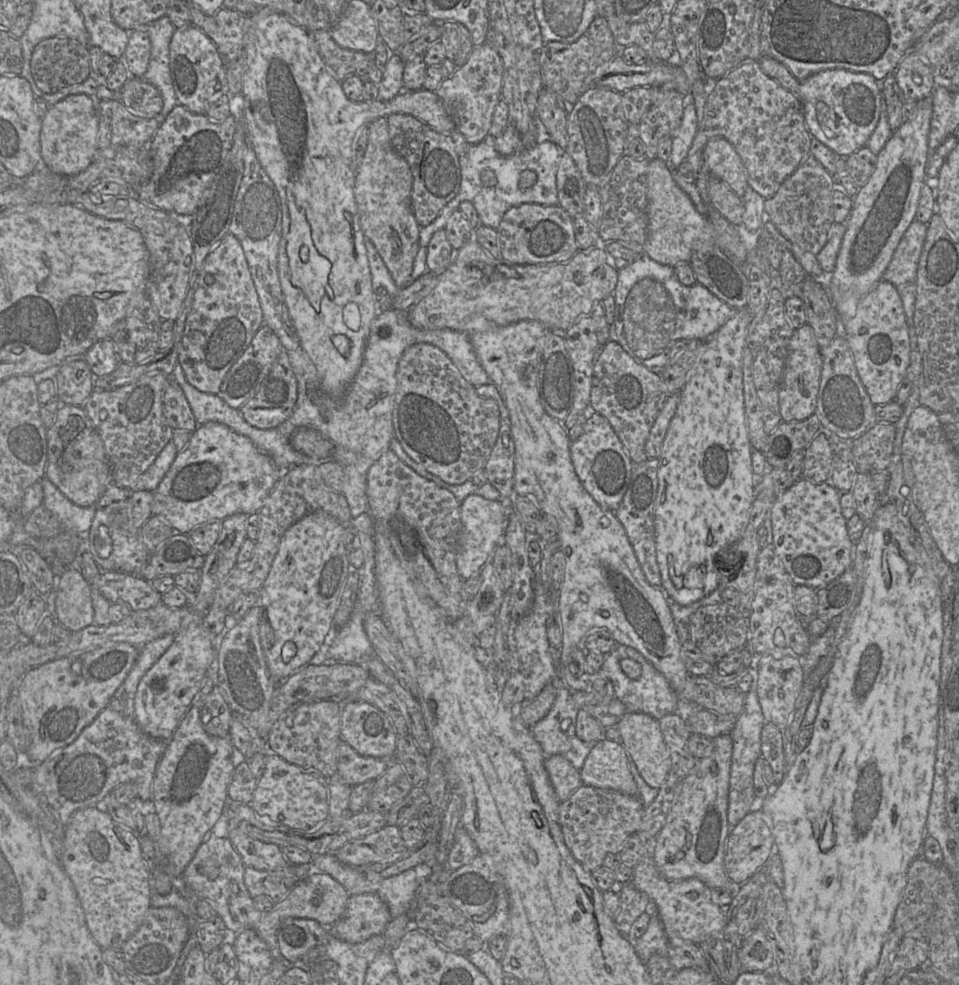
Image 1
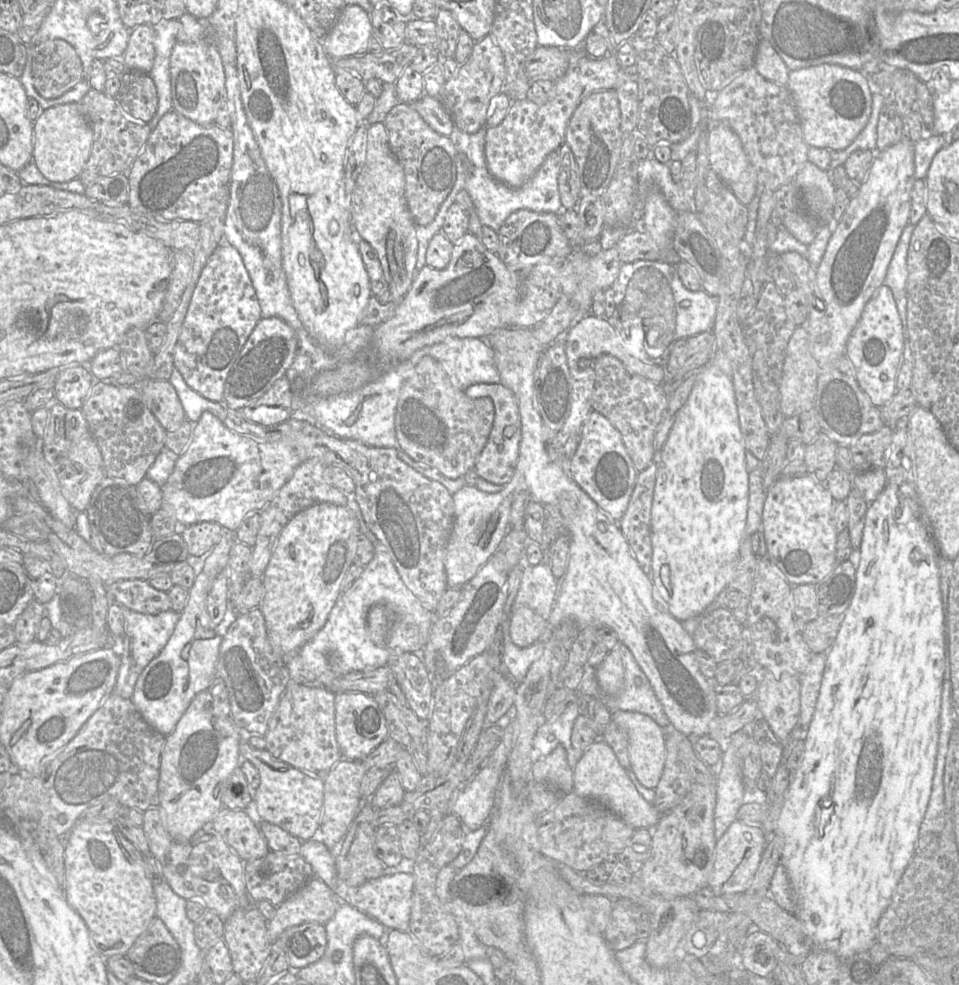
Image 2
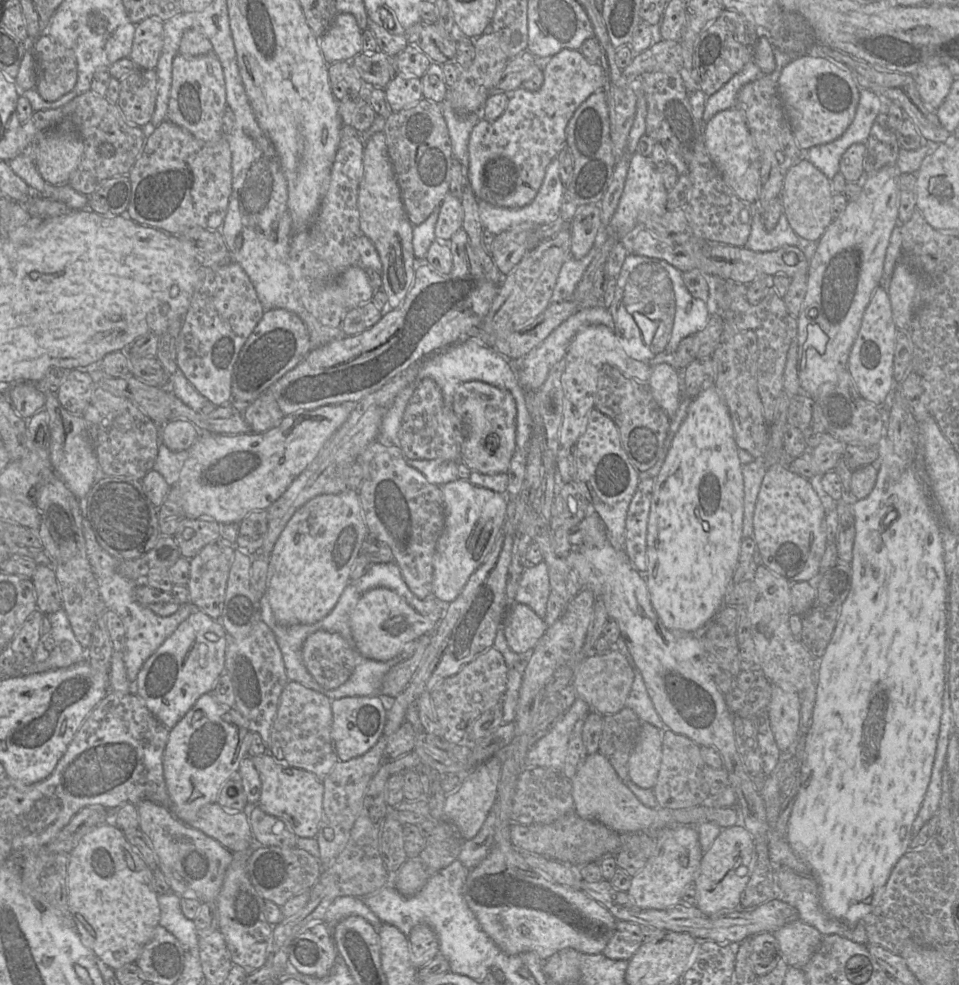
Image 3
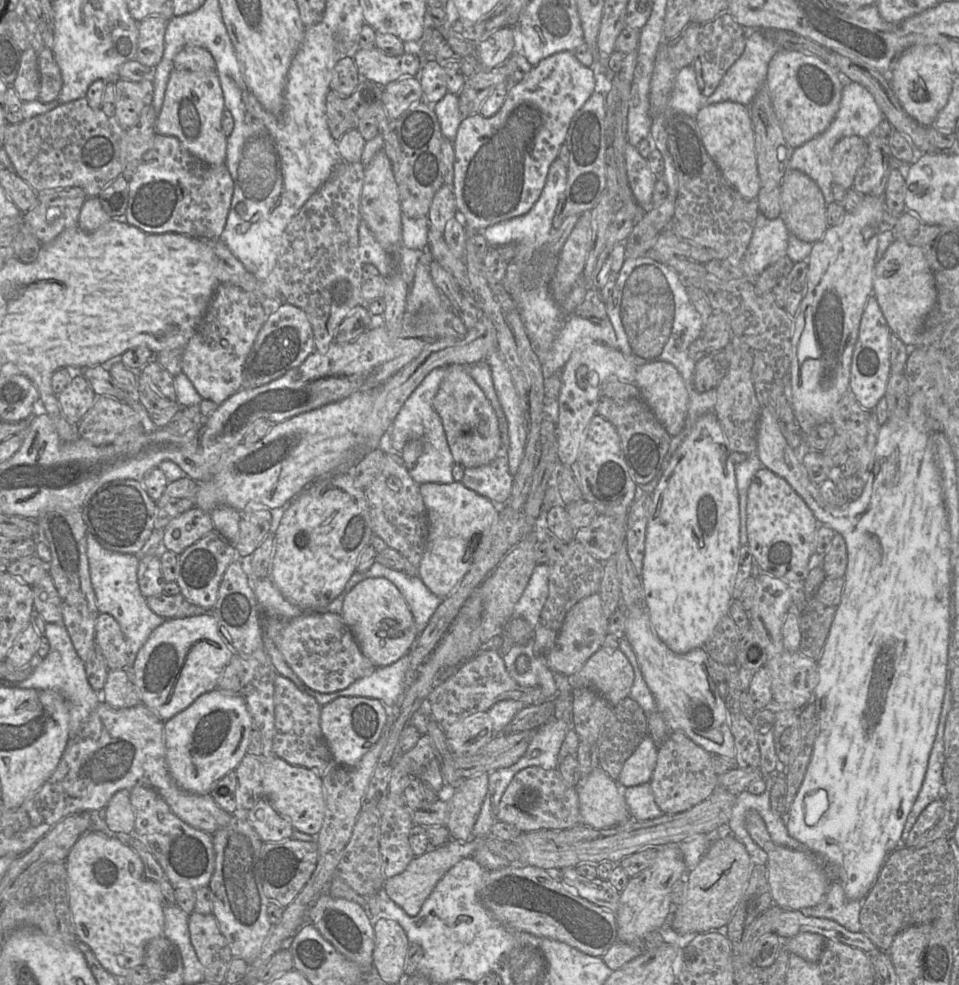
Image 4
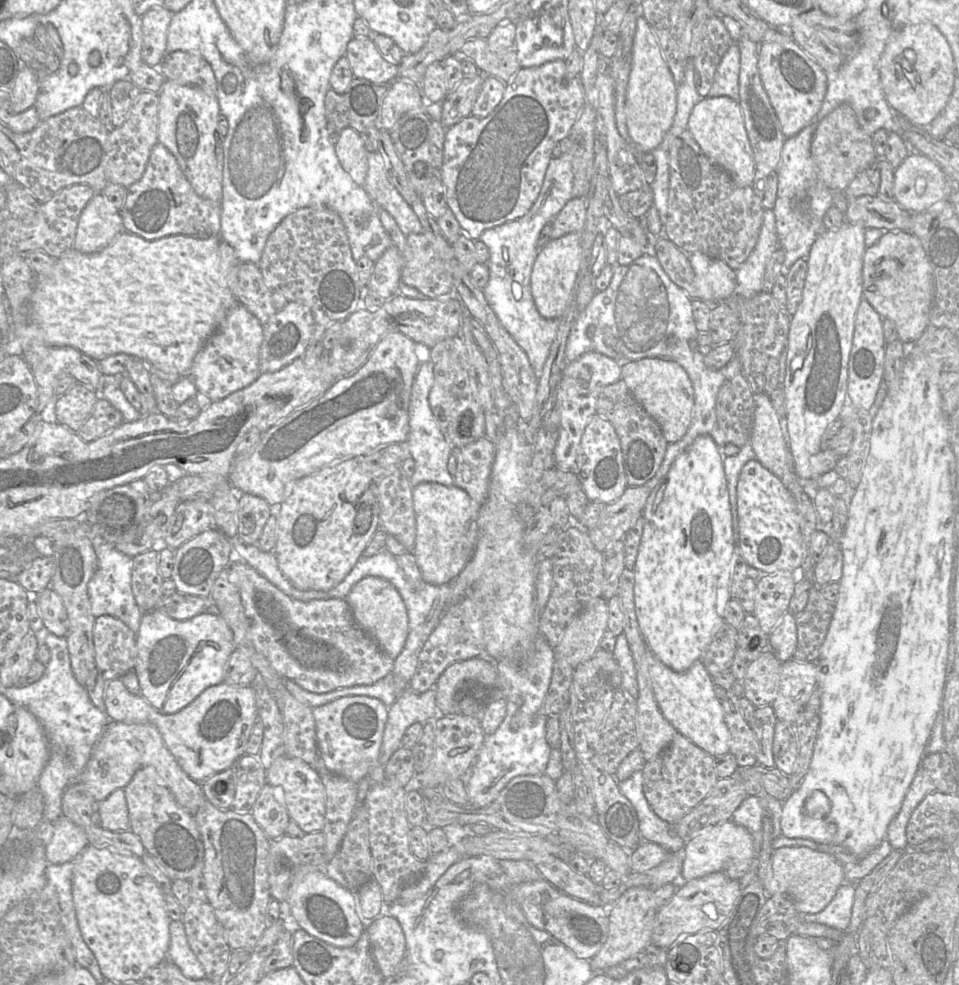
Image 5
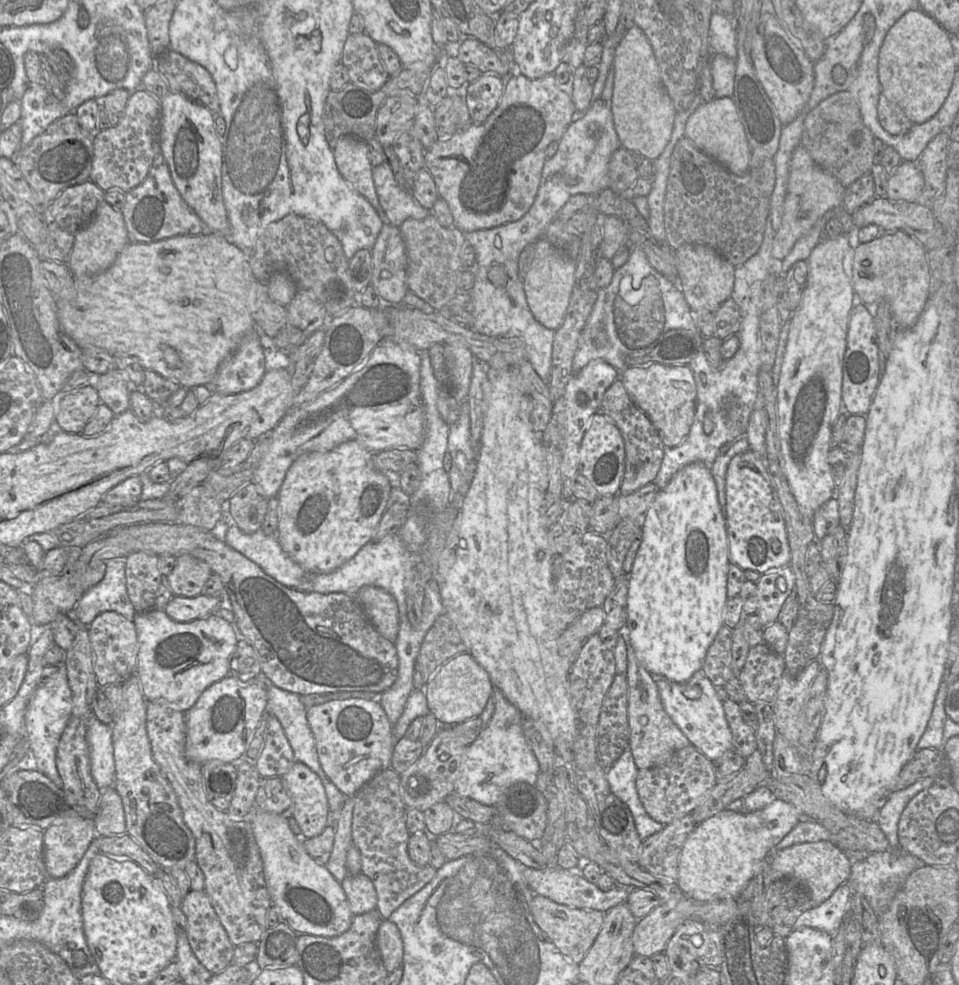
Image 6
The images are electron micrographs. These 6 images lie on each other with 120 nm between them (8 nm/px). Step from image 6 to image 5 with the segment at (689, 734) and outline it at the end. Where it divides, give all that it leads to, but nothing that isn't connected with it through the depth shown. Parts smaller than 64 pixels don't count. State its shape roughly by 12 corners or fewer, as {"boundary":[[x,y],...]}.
{"boundary":[[647,647],[664,718],[712,757],[729,730],[701,660],[678,673]]}

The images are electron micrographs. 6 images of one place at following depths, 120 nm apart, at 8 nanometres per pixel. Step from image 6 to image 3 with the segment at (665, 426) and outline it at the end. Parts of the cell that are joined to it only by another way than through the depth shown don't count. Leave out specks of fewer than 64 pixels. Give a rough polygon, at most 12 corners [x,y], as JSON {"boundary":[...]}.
{"boundary":[[652,367],[647,386],[672,419],[681,402],[681,372]]}

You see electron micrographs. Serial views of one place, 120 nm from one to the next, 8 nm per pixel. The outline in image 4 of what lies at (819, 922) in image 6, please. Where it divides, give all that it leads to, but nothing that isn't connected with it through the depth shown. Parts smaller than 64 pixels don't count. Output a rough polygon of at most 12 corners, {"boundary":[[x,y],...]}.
{"boundary":[[830,875],[824,899],[800,911],[860,932],[862,901],[848,899]]}

